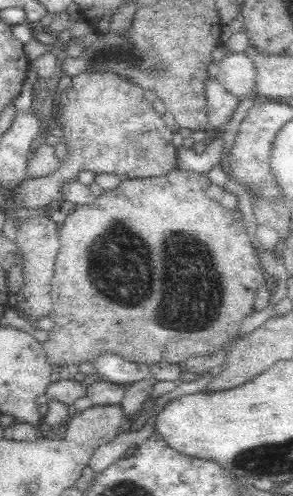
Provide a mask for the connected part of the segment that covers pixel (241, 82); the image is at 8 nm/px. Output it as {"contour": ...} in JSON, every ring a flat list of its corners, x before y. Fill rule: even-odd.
{"contour":[[231,51,217,63,217,80,229,92,243,98,255,80,256,67,252,59,244,51]]}

